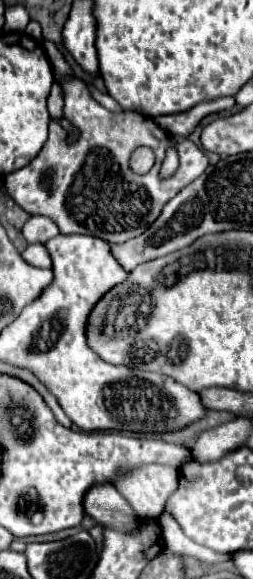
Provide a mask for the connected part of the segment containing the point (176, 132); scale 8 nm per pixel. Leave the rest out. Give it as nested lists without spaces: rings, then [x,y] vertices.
[[[227,96],[227,98],[219,98],[215,102],[201,102],[199,106],[191,108],[187,112],[157,116],[155,124],[173,136],[189,136],[195,130],[195,126],[203,120],[203,116],[223,112],[223,110],[231,110],[233,106],[235,106],[235,98]]]

